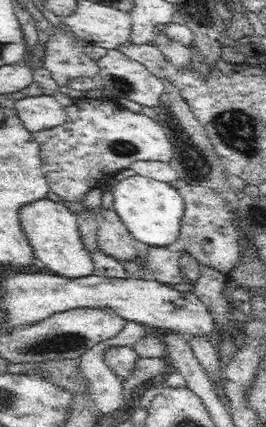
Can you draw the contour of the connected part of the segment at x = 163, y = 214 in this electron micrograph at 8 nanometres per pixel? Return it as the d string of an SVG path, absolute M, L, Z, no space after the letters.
M133 175L118 181L111 192L115 212L137 241L150 246L163 246L178 240L185 202L177 188L164 181Z

